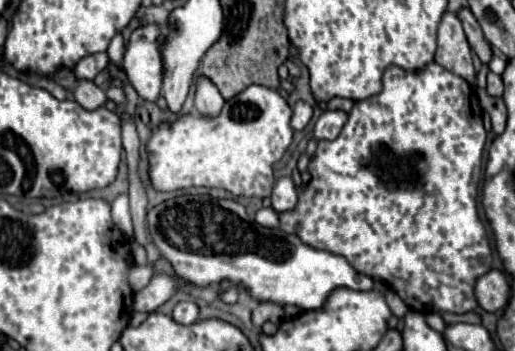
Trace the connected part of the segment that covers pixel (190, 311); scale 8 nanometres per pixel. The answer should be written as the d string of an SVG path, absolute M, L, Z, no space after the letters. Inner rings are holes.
M181 301L175 305L173 309L173 321L181 323L181 325L191 325L193 321L197 321L197 315L199 315L199 309L193 301Z

